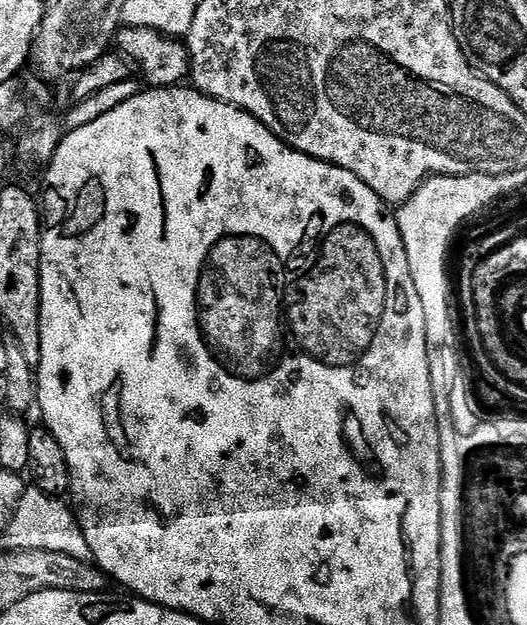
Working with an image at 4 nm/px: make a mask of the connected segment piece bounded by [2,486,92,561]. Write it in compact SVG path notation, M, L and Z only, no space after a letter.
M35 486L29 487L10 521L10 526L6 526L2 533L3 547L9 552L54 550L58 554L68 554L70 558L91 561L90 546L86 546L86 538L76 521L76 513L67 503L64 505L64 502L63 499L39 492Z

